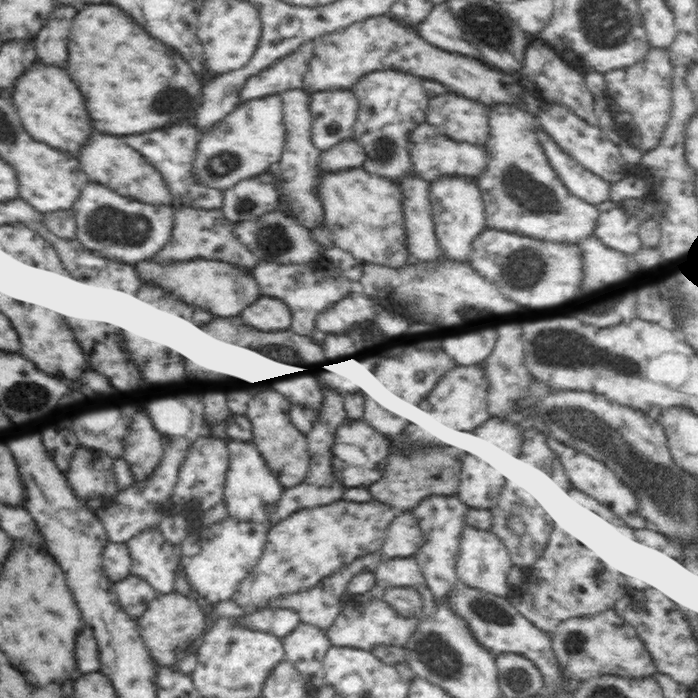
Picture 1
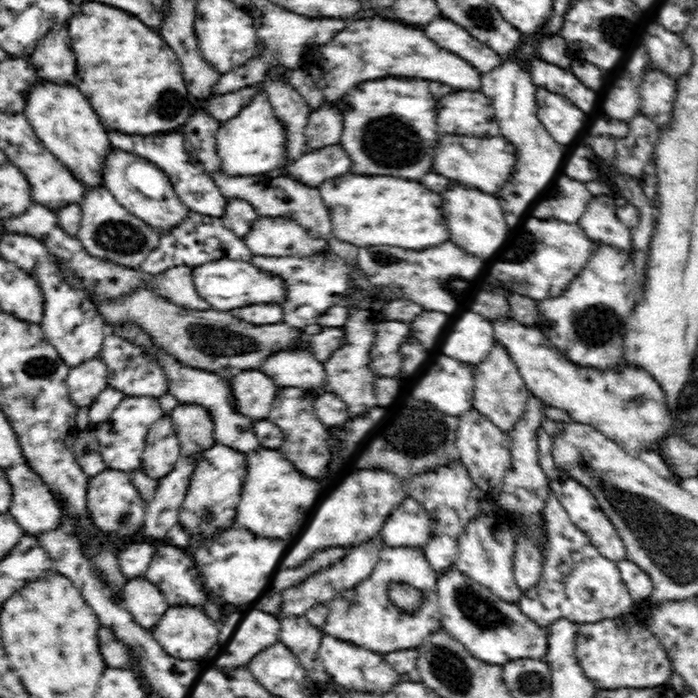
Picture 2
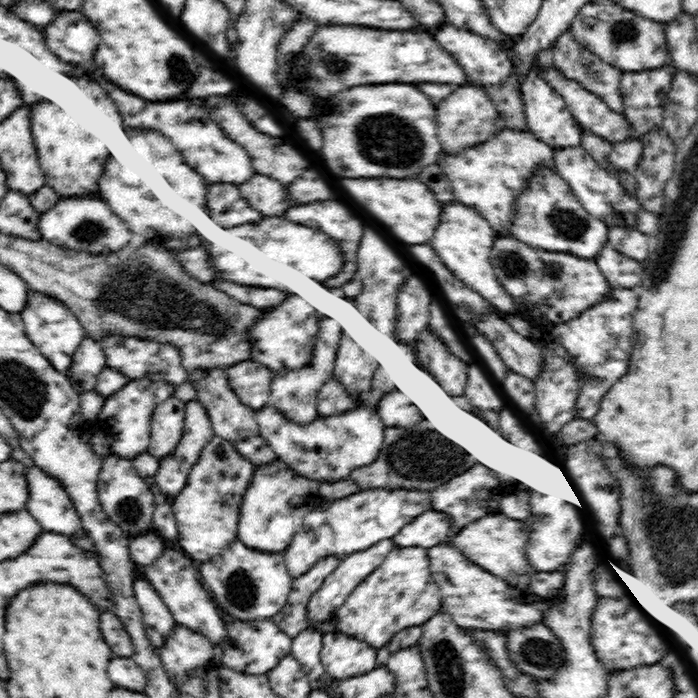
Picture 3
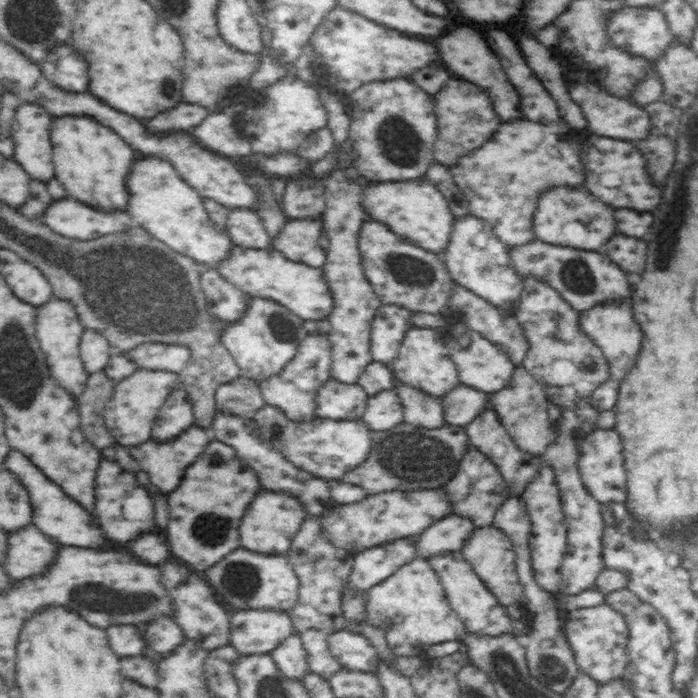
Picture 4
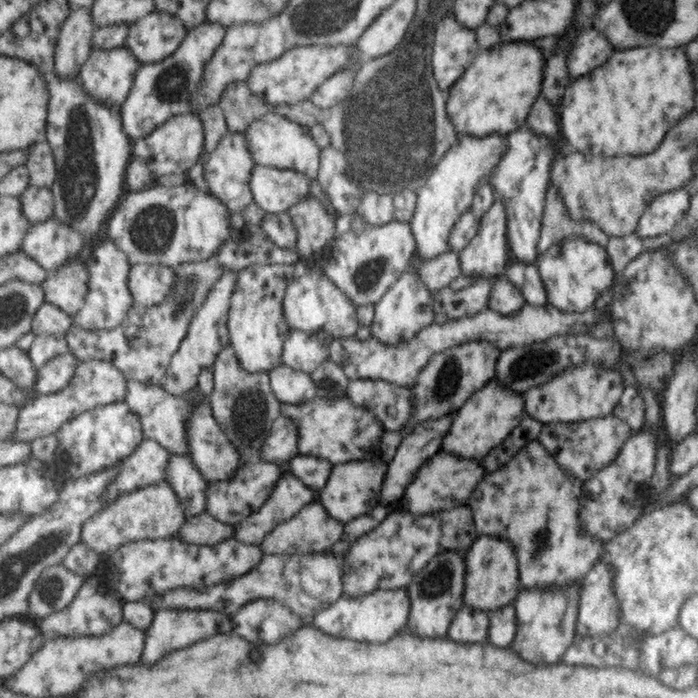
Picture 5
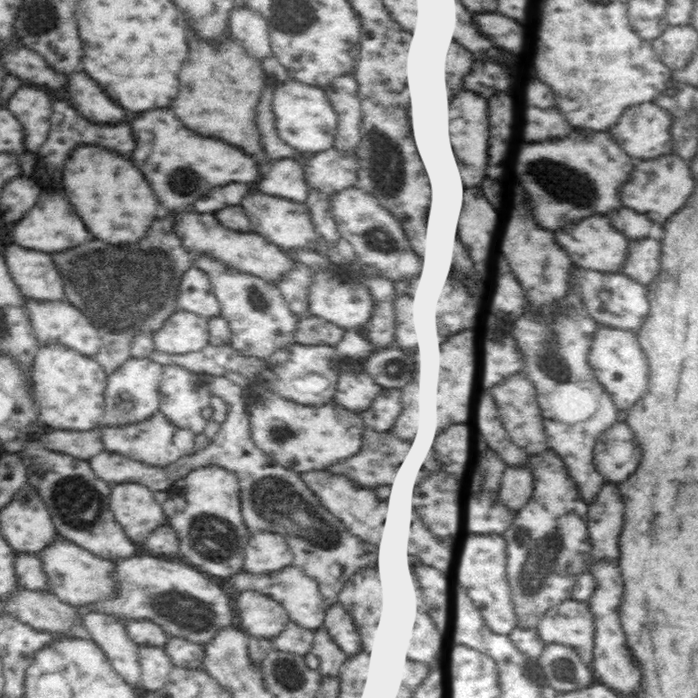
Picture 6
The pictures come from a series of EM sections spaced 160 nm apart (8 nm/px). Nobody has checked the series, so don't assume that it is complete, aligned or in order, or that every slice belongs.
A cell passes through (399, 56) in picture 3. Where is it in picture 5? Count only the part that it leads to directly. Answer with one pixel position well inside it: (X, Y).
(650, 307)

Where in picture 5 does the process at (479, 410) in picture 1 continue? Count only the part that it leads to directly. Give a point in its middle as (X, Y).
(314, 473)

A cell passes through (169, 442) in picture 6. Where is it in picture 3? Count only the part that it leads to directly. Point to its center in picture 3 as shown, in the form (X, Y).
(172, 477)

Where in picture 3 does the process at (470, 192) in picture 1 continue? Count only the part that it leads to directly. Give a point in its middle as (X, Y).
(464, 241)

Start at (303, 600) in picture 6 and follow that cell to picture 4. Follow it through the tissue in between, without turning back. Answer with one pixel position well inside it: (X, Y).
(247, 580)

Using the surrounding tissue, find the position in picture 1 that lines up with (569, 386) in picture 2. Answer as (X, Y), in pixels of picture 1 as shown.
(584, 358)

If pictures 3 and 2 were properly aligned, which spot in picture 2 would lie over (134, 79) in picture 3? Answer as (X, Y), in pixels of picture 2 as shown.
(126, 110)

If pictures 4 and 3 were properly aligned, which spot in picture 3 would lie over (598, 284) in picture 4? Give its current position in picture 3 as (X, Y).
(596, 300)

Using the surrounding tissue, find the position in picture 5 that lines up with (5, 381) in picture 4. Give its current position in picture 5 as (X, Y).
(284, 10)

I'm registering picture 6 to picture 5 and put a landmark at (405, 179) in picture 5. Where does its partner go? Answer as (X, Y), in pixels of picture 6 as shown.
(178, 277)

